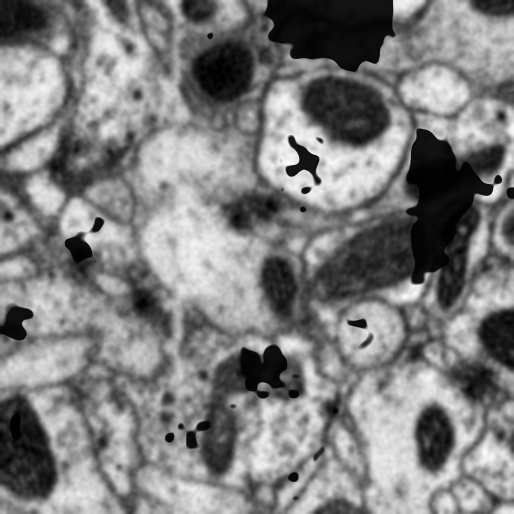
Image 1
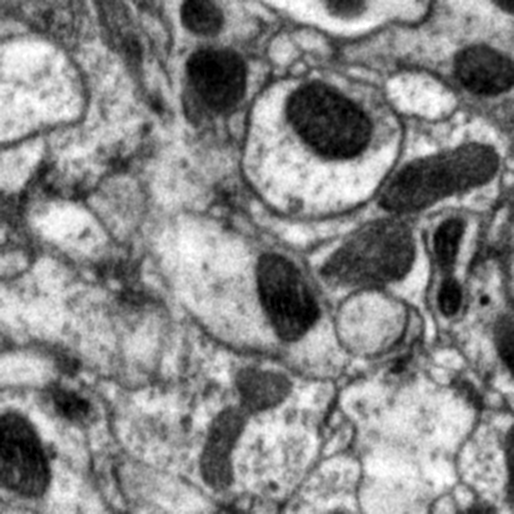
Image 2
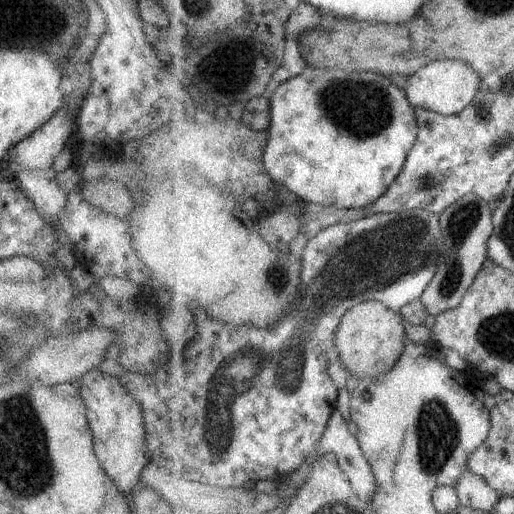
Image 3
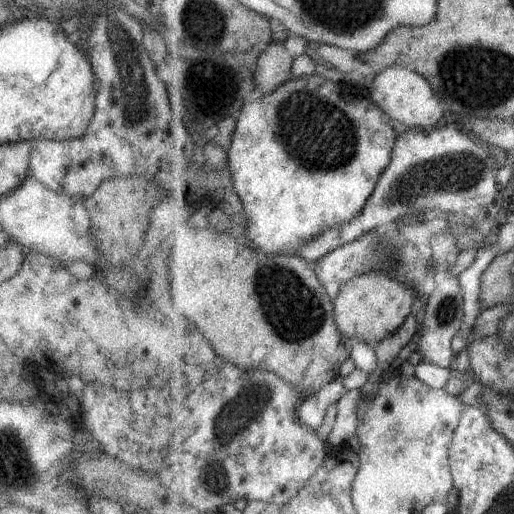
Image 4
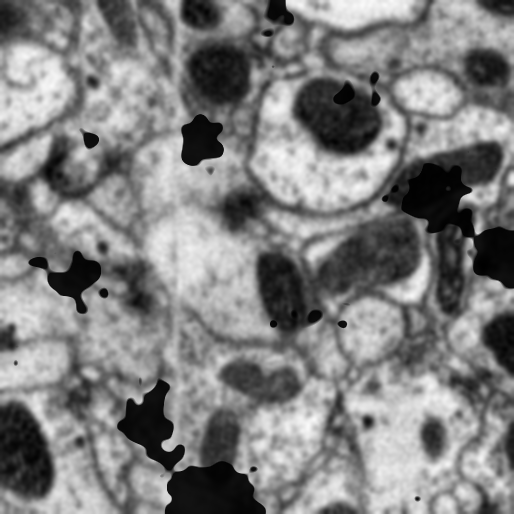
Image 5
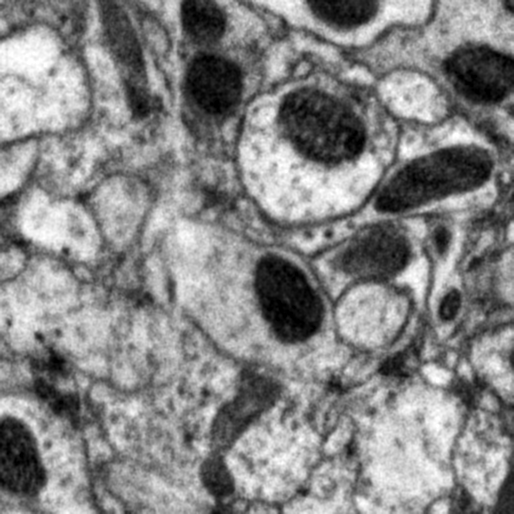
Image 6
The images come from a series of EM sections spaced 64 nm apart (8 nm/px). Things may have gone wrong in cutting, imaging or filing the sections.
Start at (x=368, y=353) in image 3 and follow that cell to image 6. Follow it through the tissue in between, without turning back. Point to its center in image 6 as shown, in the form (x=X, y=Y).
(x=371, y=315)

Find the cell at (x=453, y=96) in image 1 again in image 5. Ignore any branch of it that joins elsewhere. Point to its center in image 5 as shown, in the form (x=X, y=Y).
(x=425, y=91)

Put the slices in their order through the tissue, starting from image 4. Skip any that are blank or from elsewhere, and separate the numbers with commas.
4, 6, 2, 5, 1, 3

